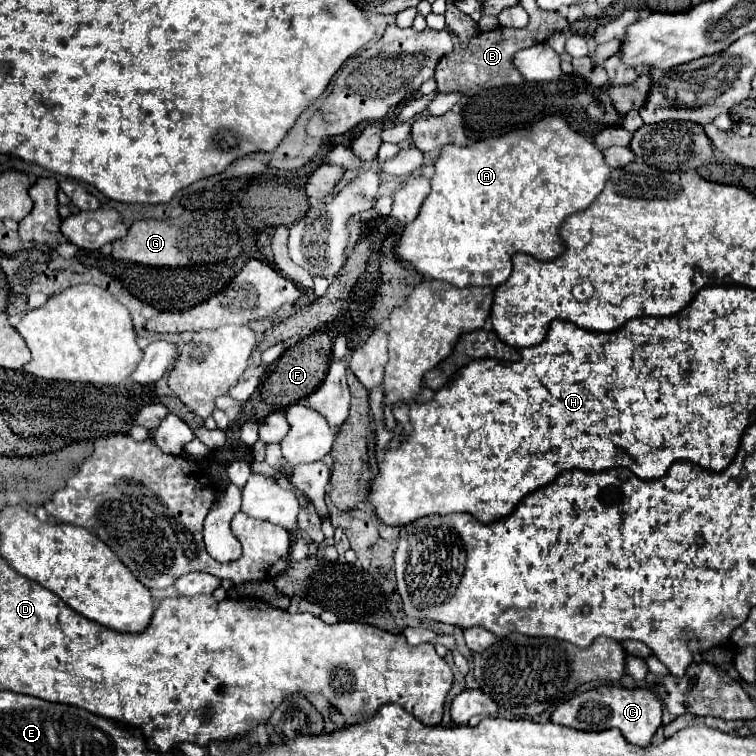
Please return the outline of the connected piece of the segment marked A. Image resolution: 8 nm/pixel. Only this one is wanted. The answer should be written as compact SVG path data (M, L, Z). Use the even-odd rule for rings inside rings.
M545 117L541 119L539 123L527 127L527 129L519 129L519 131L511 131L511 133L505 133L501 137L489 137L489 139L483 139L483 141L477 141L469 147L459 147L459 145L447 145L443 147L441 155L437 157L435 161L435 175L431 177L431 193L429 197L423 201L423 207L419 211L419 217L411 223L405 225L401 237L399 237L399 243L397 243L397 255L403 259L403 261L409 261L423 277L429 277L429 279L441 279L441 281L447 281L455 287L499 287L499 283L505 283L511 275L511 257L515 253L527 253L527 255L533 255L535 259L539 261L553 261L557 259L557 255L561 255L565 249L565 243L559 235L559 229L561 229L561 223L585 209L587 205L591 205L591 201L603 191L603 187L607 185L609 177L611 177L611 167L605 163L605 157L603 153L591 143L587 141L581 133L573 131L567 127L565 119L563 117Z

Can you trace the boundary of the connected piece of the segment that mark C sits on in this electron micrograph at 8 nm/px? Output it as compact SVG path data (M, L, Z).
M601 685L597 689L583 691L581 695L561 703L553 711L551 721L579 731L603 731L603 729L617 727L631 745L647 747L655 731L661 727L661 701L647 689L625 689L617 685Z

